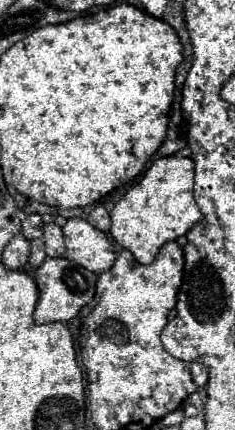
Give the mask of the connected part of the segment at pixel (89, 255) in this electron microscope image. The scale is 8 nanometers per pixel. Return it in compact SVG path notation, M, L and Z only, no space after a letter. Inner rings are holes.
M69 218L63 226L65 258L83 266L93 274L101 274L113 266L115 250L103 232L95 230L81 218Z

